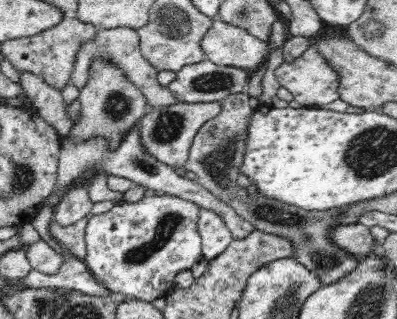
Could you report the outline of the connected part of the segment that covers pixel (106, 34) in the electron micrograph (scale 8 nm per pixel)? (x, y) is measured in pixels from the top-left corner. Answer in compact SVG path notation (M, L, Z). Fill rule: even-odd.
M119 27L116 29L103 29L97 28L98 37L95 43L88 46L88 43L82 45L75 57L75 63L73 71L71 73L71 83L73 87L76 87L79 91L87 85L89 77L91 77L91 67L93 63L97 61L104 61L114 65L120 72L126 77L126 80L134 85L147 100L147 106L149 108L167 108L169 105L180 103L180 100L173 94L173 90L169 86L161 85L157 80L158 71L143 57L140 50L139 35L136 30Z

